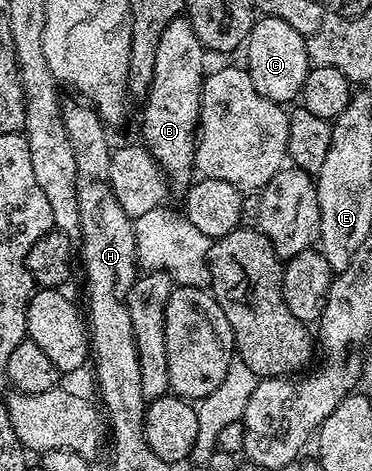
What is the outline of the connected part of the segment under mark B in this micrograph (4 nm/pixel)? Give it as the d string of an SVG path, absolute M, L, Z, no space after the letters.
M179 17L163 29L163 37L159 39L159 53L155 53L155 69L149 93L144 100L145 116L141 119L141 127L145 130L143 146L157 160L166 180L178 193L189 190L195 179L195 149L197 148L197 125L201 117L201 87L205 83L207 66L205 46L195 37L195 29L189 24L188 18Z

